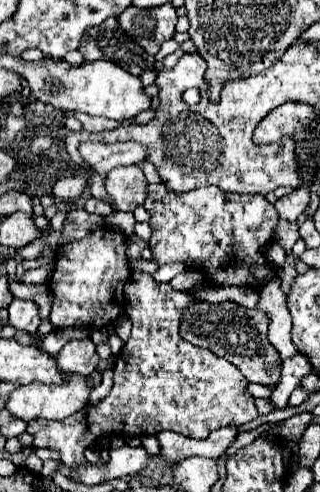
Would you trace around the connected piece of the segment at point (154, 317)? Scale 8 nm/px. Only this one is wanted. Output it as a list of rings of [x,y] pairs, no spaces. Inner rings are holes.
[[[133,273],[125,285],[125,299],[125,311],[133,321],[133,329],[115,361],[111,393],[63,421],[33,419],[27,427],[27,433],[33,435],[33,447],[57,451],[61,463],[67,467],[85,463],[85,449],[101,437],[145,437],[159,435],[161,431],[177,431],[193,439],[205,439],[219,427],[243,425],[259,415],[255,397],[247,391],[249,381],[241,371],[179,335],[183,311],[201,303],[199,297],[189,291],[175,291],[167,283],[157,283],[147,273]]]

